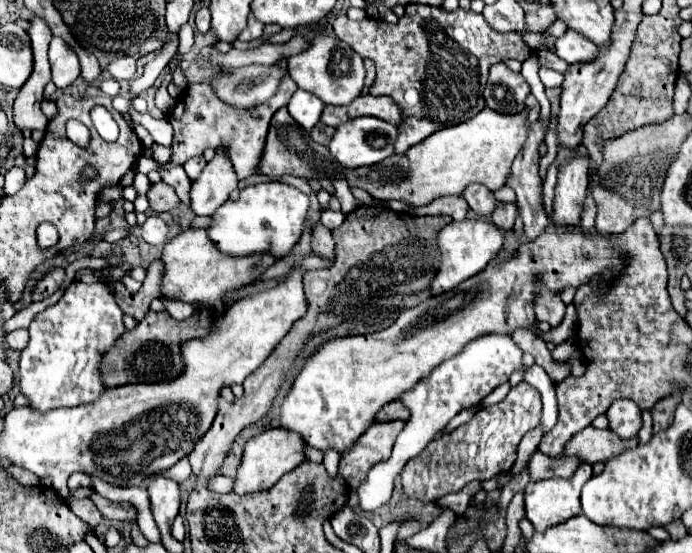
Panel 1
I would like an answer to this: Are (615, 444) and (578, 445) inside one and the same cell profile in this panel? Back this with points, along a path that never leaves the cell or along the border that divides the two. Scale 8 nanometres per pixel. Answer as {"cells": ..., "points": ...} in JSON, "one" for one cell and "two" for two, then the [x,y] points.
{"cells":"one","points":[[597,446]]}

